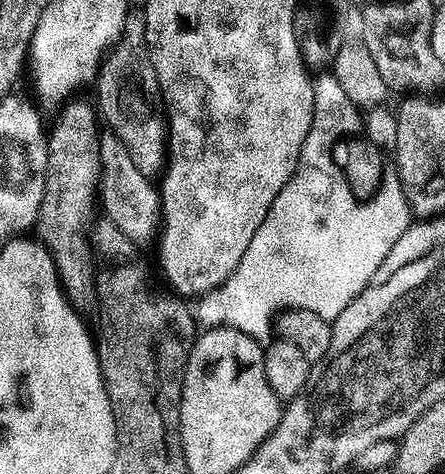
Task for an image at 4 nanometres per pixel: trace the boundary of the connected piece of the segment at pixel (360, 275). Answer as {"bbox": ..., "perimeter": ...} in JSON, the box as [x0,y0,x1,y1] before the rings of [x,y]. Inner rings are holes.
{"bbox":[211,70,413,342],"perimeter":[[[331,70],[316,75],[314,82],[315,113],[309,134],[305,134],[305,142],[301,146],[297,170],[293,178],[285,182],[281,194],[273,198],[265,214],[265,222],[261,222],[257,234],[253,234],[253,242],[249,242],[230,278],[215,289],[217,302],[211,310],[211,317],[217,318],[222,326],[228,323],[260,342],[272,335],[273,321],[280,310],[304,308],[325,321],[333,322],[337,314],[341,314],[341,310],[345,310],[345,306],[365,290],[369,278],[377,274],[377,266],[381,266],[389,250],[393,250],[393,242],[400,240],[403,231],[413,223],[413,213],[405,198],[405,190],[399,185],[398,175],[384,175],[383,185],[372,200],[359,200],[349,190],[343,170],[335,159],[335,145],[341,138],[354,137],[358,133],[355,131],[364,127],[365,120],[361,108],[345,95]]]}

